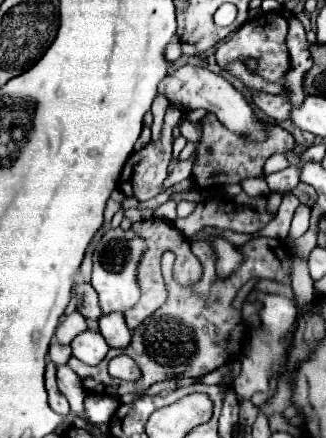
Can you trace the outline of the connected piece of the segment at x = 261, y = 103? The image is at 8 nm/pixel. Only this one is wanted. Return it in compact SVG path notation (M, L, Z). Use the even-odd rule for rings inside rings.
M251 90L251 100L253 104L263 110L269 118L273 120L289 120L289 112L291 112L291 102L285 96L273 96L261 90Z

